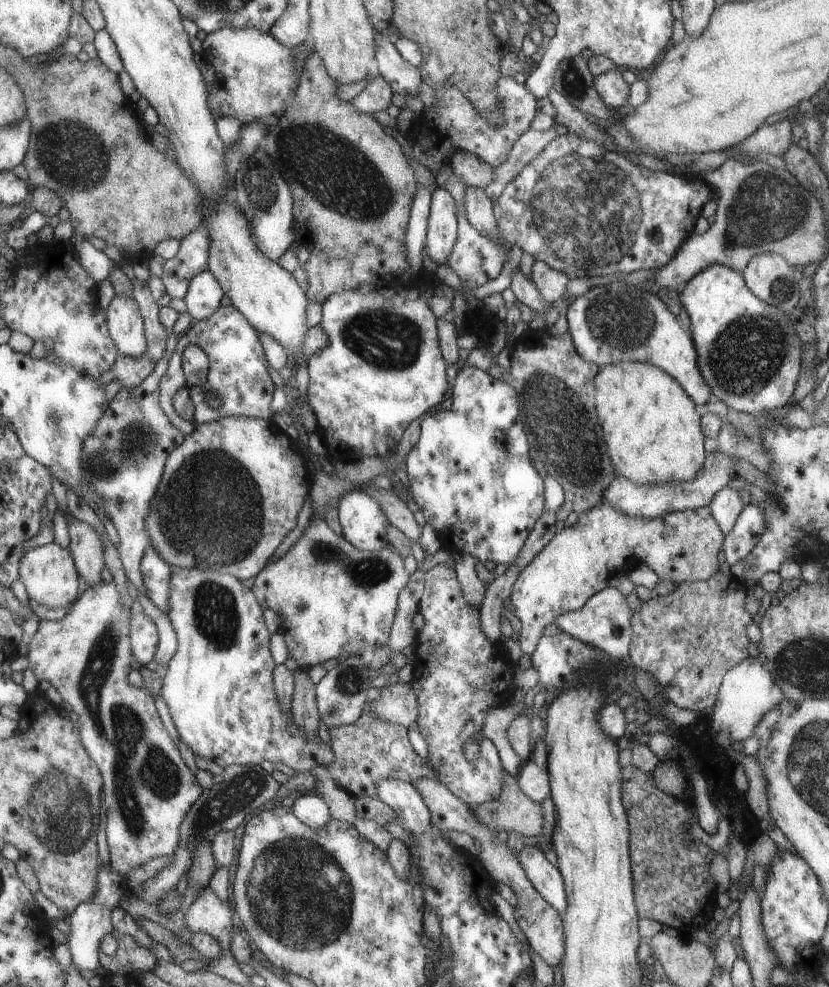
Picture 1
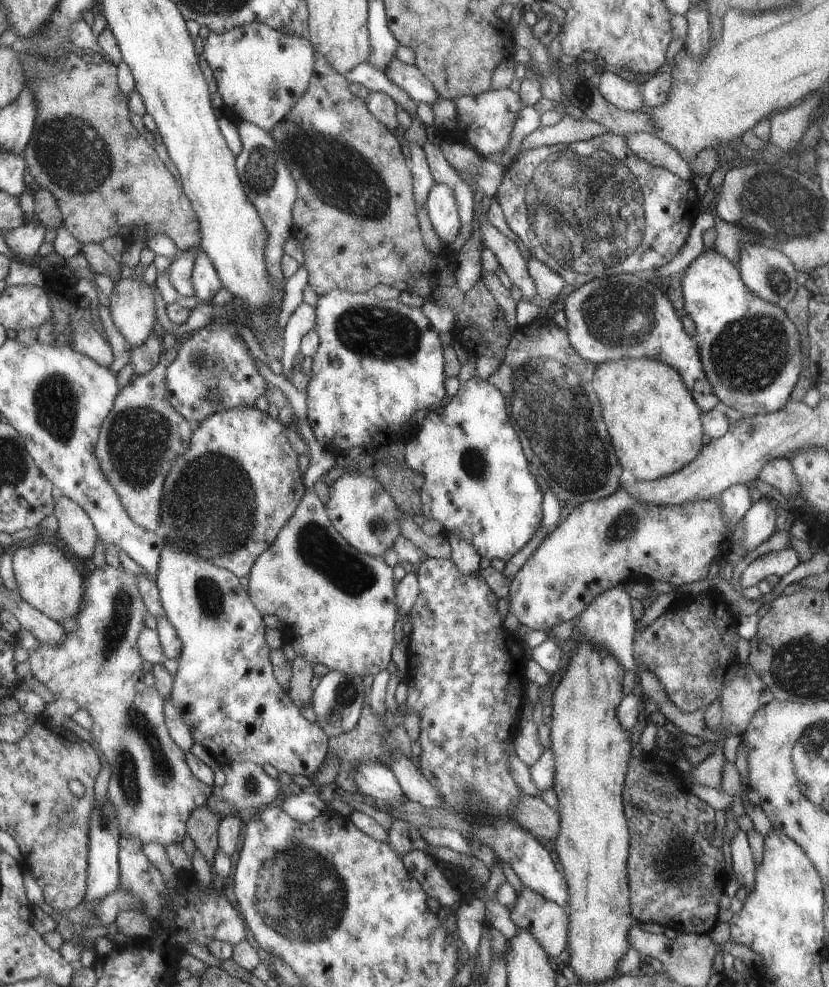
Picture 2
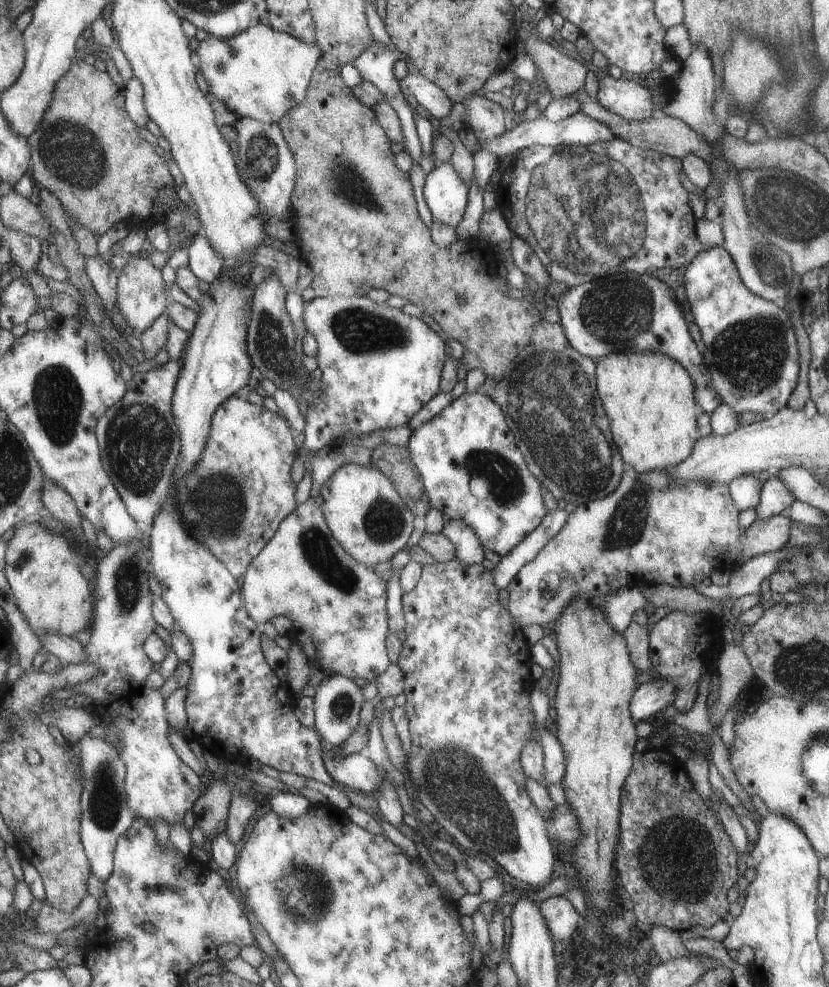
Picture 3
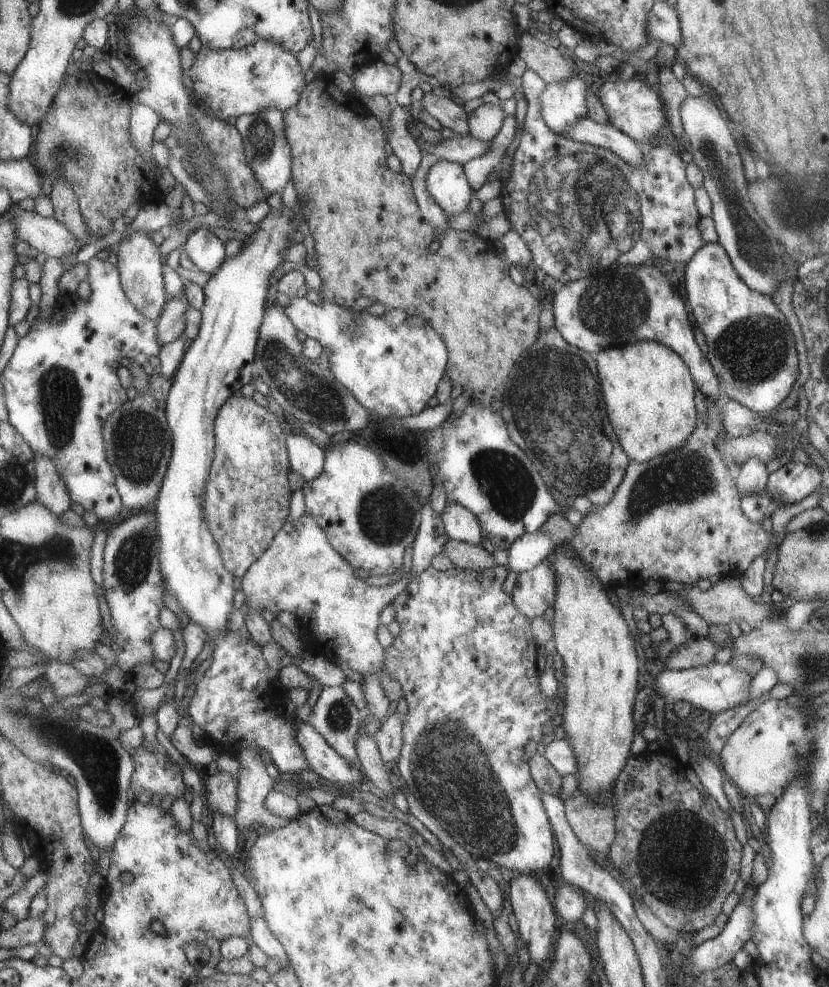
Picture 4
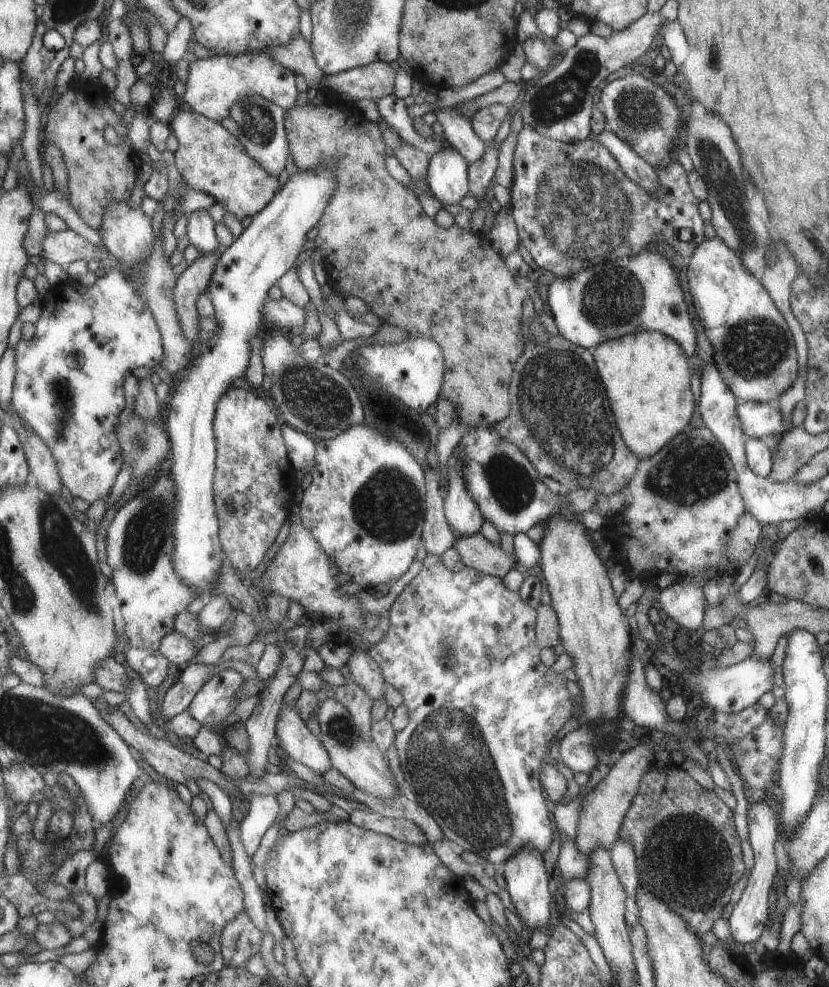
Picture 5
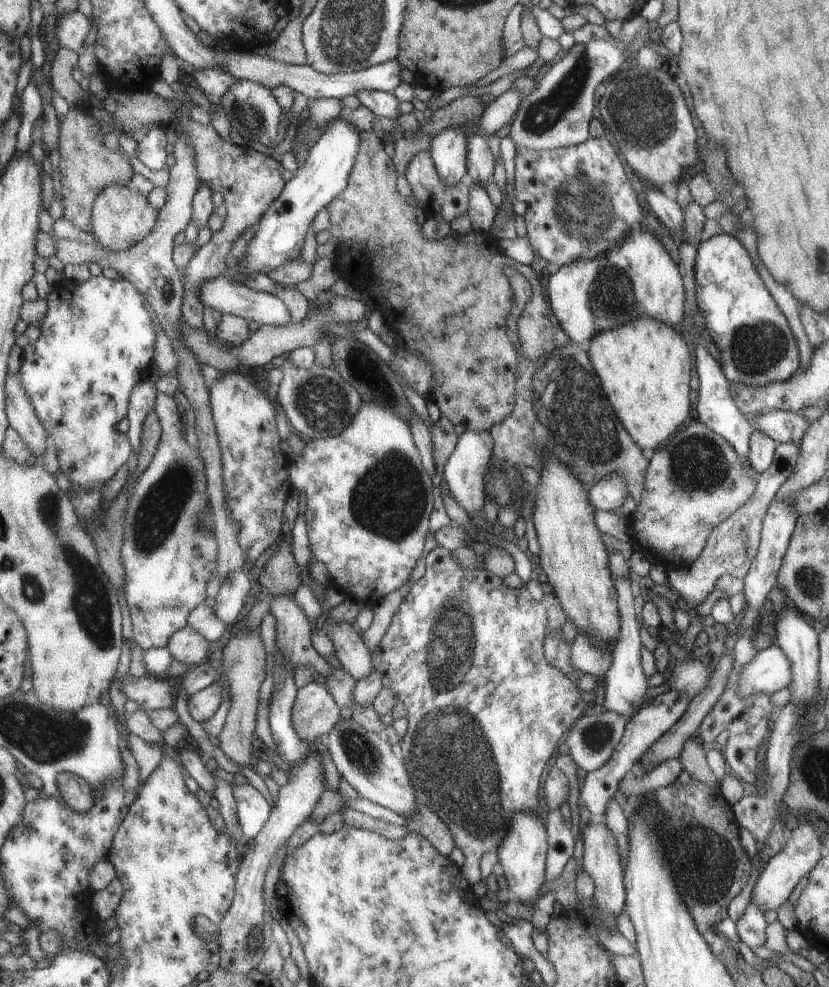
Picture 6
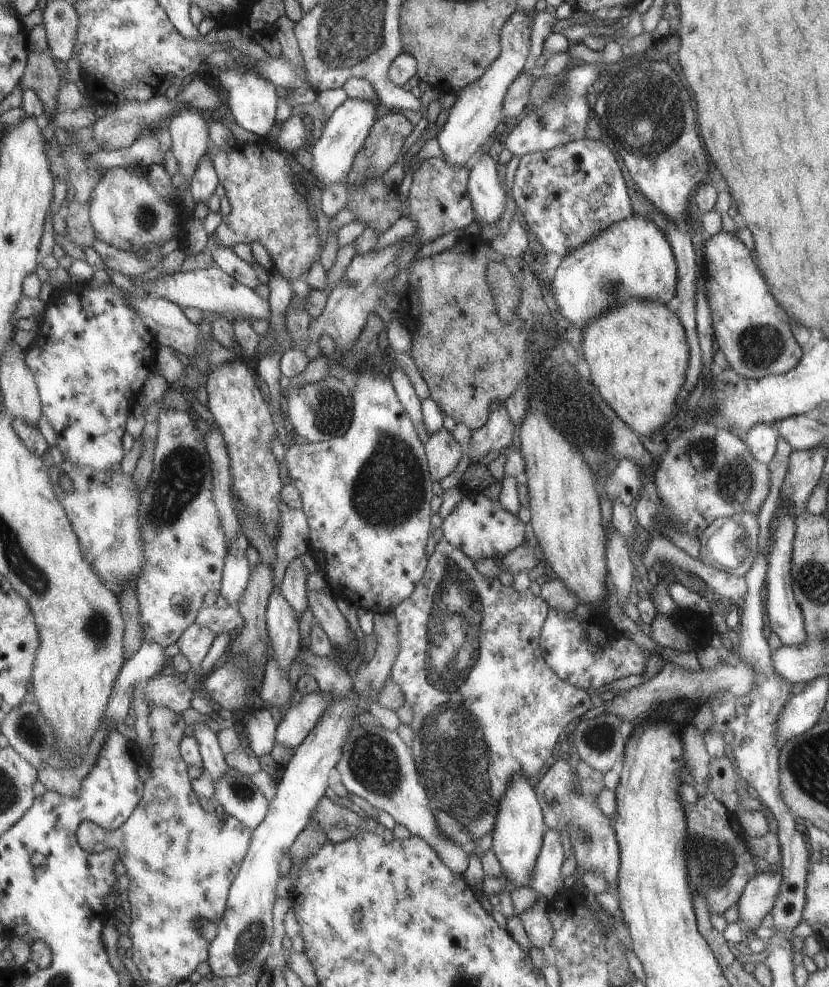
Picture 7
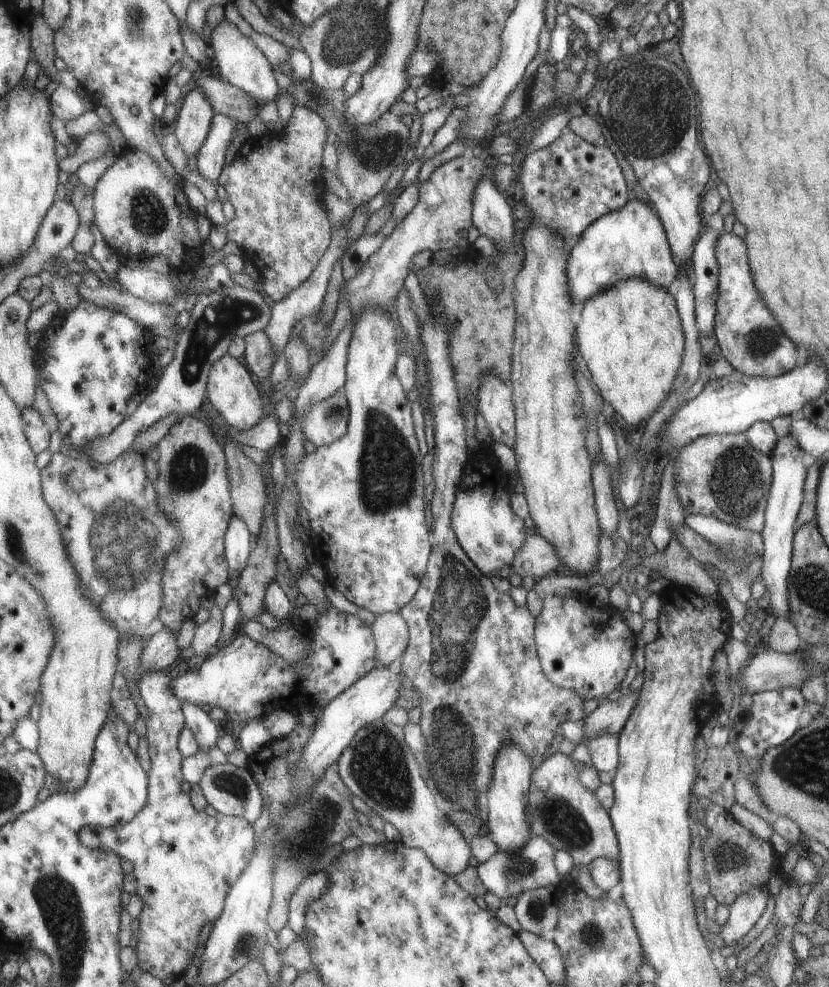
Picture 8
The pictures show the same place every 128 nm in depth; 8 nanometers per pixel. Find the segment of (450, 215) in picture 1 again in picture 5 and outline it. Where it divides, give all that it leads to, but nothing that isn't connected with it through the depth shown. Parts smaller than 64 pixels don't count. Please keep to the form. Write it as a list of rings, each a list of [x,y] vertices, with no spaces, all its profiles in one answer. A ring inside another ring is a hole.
[[[445,145],[429,156],[426,183],[431,194],[443,206],[457,204],[468,196],[468,165],[451,145]]]

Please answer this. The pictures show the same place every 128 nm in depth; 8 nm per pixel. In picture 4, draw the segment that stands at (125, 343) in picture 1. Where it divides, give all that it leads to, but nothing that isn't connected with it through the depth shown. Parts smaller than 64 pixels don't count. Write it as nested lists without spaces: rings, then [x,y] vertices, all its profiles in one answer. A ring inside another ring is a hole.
[[[133,232],[121,240],[121,243],[117,245],[117,251],[119,260],[117,266],[121,272],[121,290],[124,290],[127,300],[133,303],[139,316],[145,320],[156,322],[168,300],[167,293],[163,288],[164,282],[161,275],[162,266],[158,247],[143,232]]]

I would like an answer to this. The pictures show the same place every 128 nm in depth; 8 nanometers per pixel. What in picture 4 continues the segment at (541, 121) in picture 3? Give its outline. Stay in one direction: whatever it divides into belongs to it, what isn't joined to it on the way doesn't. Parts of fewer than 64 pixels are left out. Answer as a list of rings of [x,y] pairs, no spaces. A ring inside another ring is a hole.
[[[587,116],[567,126],[565,132],[555,132],[555,134],[576,144],[592,145],[612,151],[630,166],[641,164],[643,158],[643,148],[629,136],[619,132],[612,125],[603,126],[595,120],[589,120]],[[457,135],[451,139],[443,140],[439,144],[427,144],[417,138],[416,144],[419,149],[421,148],[423,152],[436,157],[437,160],[451,161],[462,166],[465,162],[481,156],[487,150],[489,141],[482,142],[470,135]]]

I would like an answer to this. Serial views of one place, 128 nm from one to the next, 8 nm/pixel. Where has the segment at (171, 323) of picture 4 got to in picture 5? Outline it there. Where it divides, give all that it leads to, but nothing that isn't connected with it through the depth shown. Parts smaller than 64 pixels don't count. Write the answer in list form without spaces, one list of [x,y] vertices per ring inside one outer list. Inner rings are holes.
[[[219,244],[213,252],[198,255],[177,277],[174,287],[174,305],[180,320],[182,333],[192,344],[195,344],[195,340],[198,338],[199,314],[196,309],[196,302],[208,286],[223,248],[225,247]]]

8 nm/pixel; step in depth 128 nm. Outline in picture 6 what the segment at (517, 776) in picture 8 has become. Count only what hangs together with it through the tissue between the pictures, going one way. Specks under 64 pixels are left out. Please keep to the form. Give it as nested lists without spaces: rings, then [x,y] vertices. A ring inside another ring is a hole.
[[[517,811],[512,814],[508,832],[504,840],[496,848],[496,856],[501,864],[502,875],[507,881],[510,896],[523,902],[533,905],[539,898],[537,888],[541,886],[544,875],[545,850],[547,850],[548,836],[545,836],[545,828],[541,820],[533,813]]]

